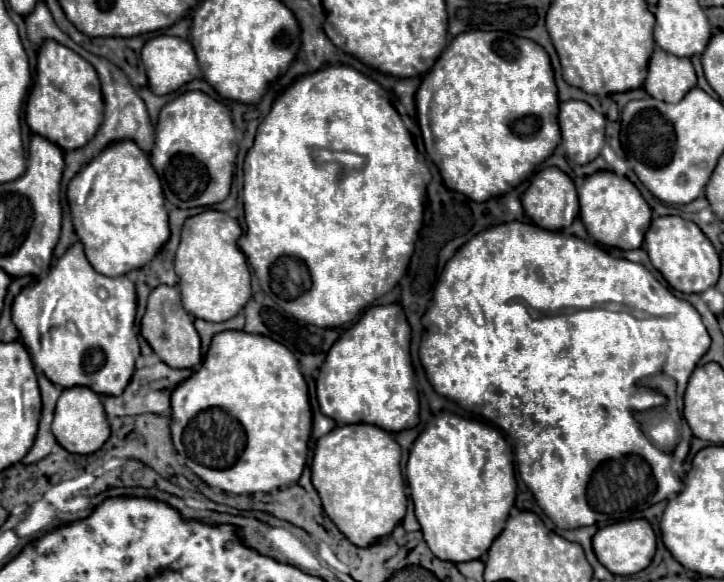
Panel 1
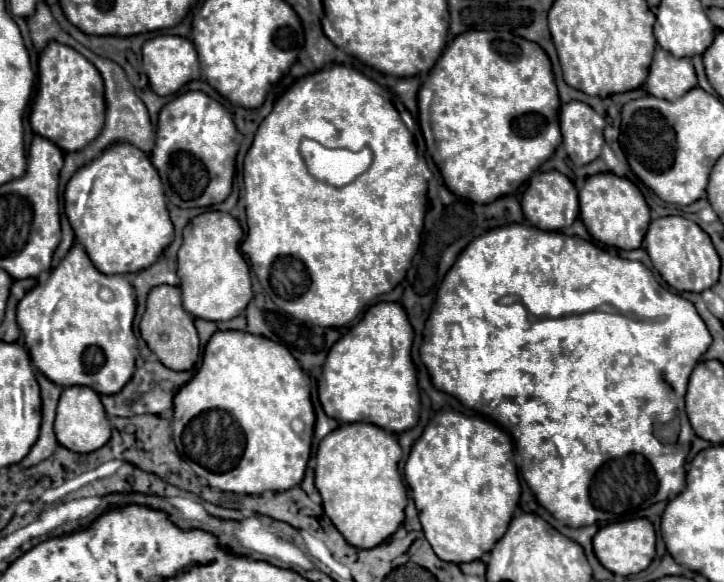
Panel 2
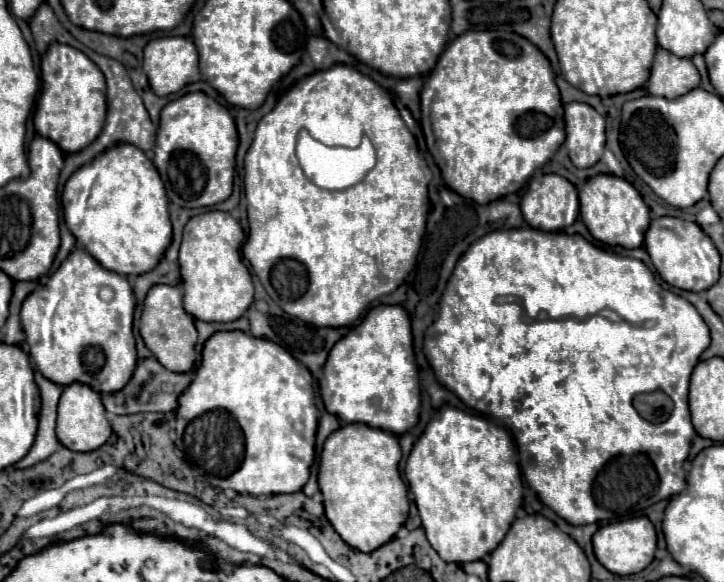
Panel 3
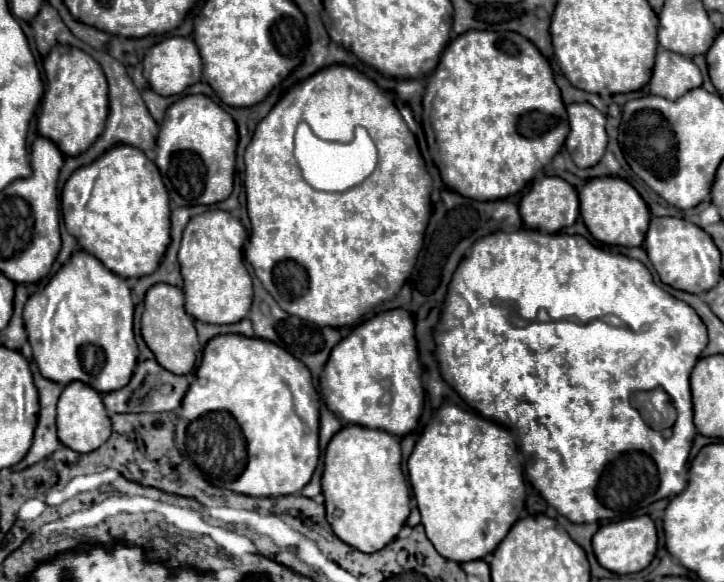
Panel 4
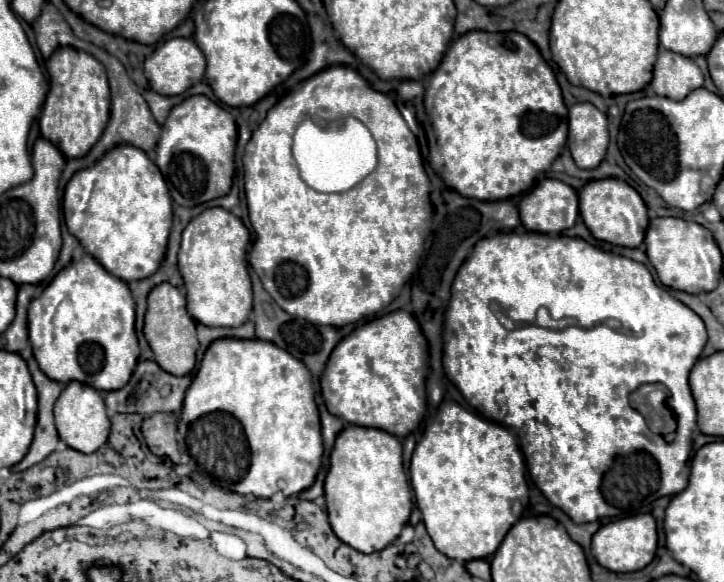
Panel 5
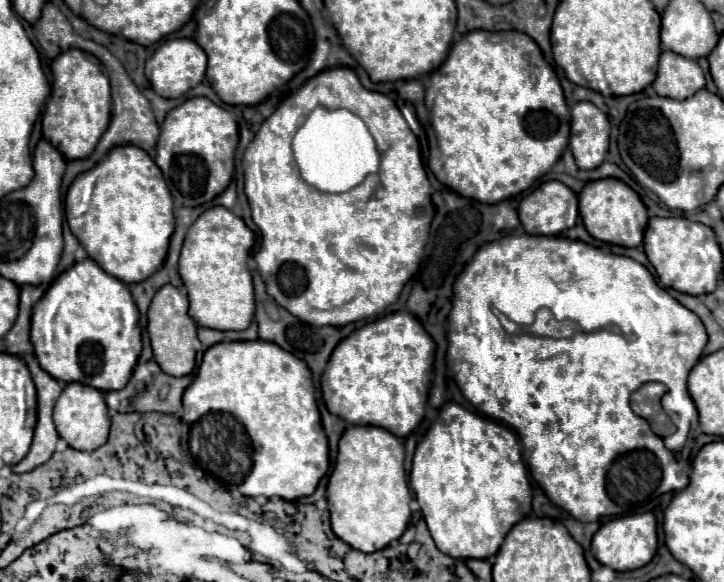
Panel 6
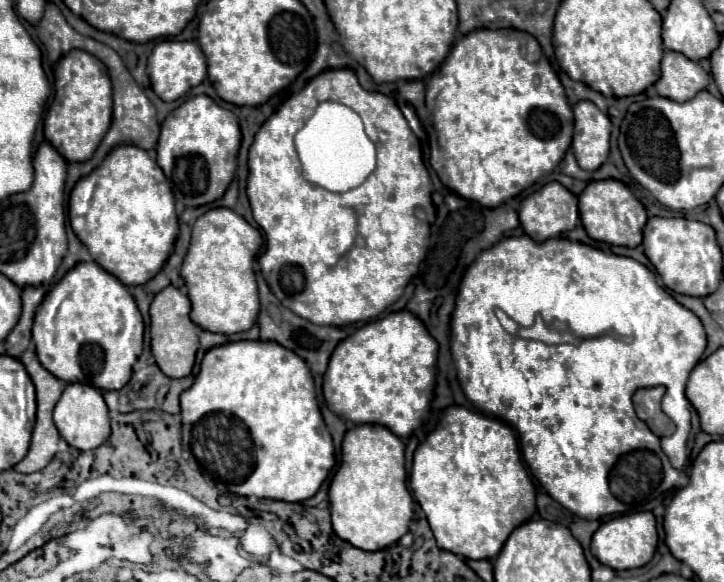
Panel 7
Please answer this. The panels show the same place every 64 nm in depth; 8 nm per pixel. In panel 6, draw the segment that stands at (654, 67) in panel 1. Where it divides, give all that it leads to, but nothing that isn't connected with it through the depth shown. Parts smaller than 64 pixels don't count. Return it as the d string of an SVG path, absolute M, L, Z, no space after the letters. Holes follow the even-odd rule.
M662 52L658 64L658 76L654 80L654 90L660 96L686 100L706 86L704 72L696 60L684 58L676 52Z

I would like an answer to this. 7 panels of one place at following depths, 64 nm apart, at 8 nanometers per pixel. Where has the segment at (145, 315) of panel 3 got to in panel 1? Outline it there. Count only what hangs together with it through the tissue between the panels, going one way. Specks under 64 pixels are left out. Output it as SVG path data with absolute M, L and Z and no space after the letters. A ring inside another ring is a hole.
M158 286L150 292L148 308L140 322L140 334L170 368L194 368L202 362L200 336L194 328L194 318L182 308L180 292L176 286Z

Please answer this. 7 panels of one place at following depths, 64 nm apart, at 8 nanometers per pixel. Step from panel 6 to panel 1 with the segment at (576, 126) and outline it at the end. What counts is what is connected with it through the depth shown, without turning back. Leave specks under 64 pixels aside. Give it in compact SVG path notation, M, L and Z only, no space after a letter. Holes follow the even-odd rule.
M568 100L560 104L558 120L566 158L574 164L592 162L604 146L606 118L592 110L586 102Z

